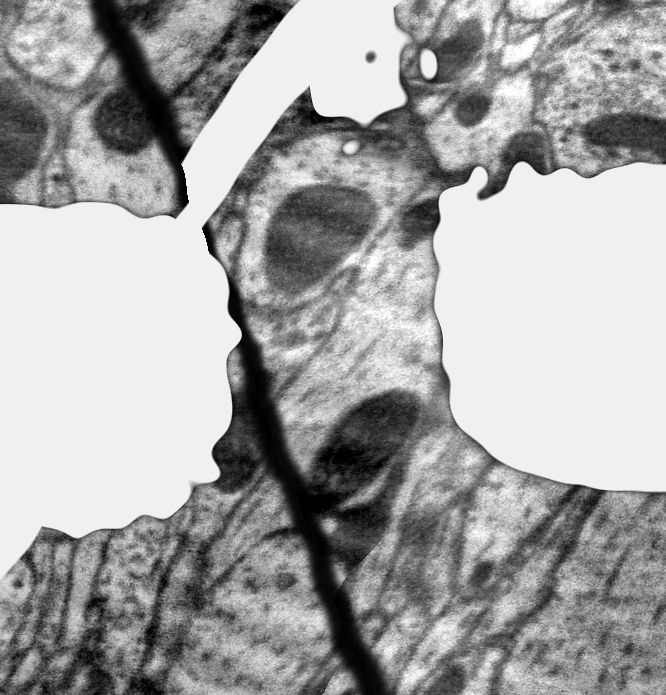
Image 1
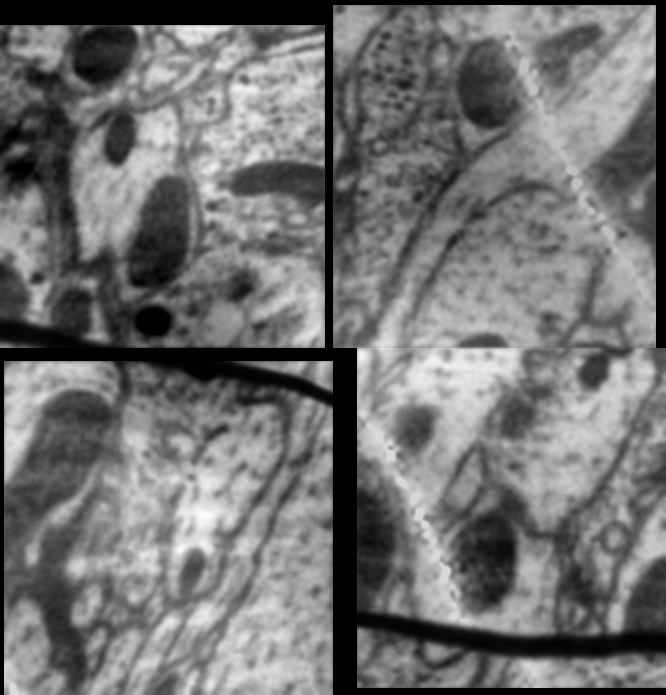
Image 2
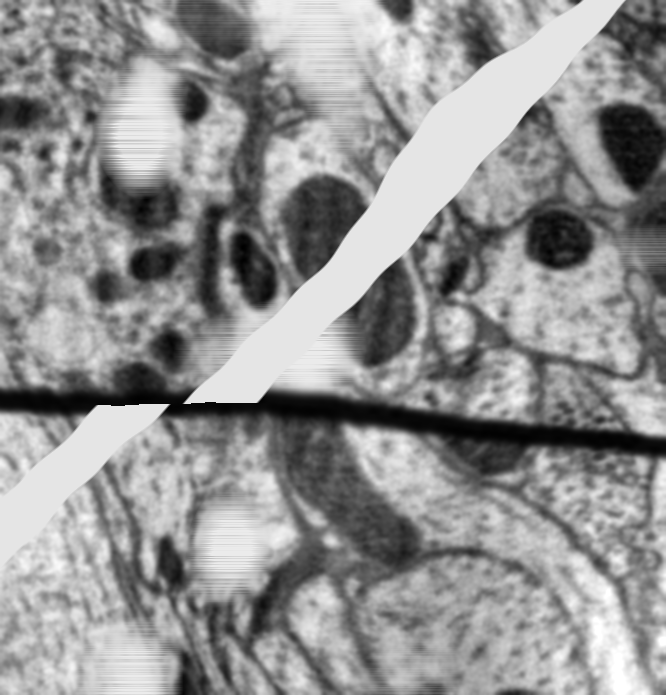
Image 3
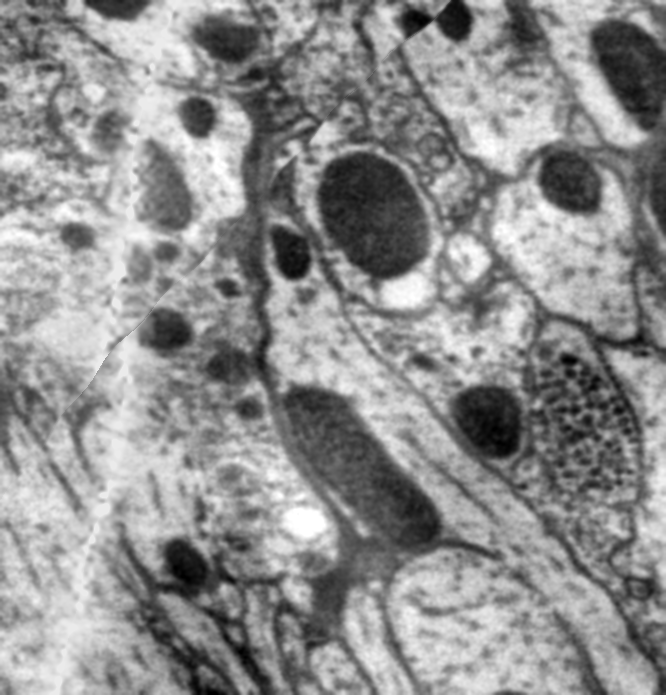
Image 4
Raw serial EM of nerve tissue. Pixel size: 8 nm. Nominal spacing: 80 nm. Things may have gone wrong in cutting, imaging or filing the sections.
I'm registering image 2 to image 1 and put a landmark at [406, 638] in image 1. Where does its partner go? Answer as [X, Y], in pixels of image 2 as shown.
[134, 631]

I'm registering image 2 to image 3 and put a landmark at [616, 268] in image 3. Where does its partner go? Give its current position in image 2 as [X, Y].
[420, 592]

